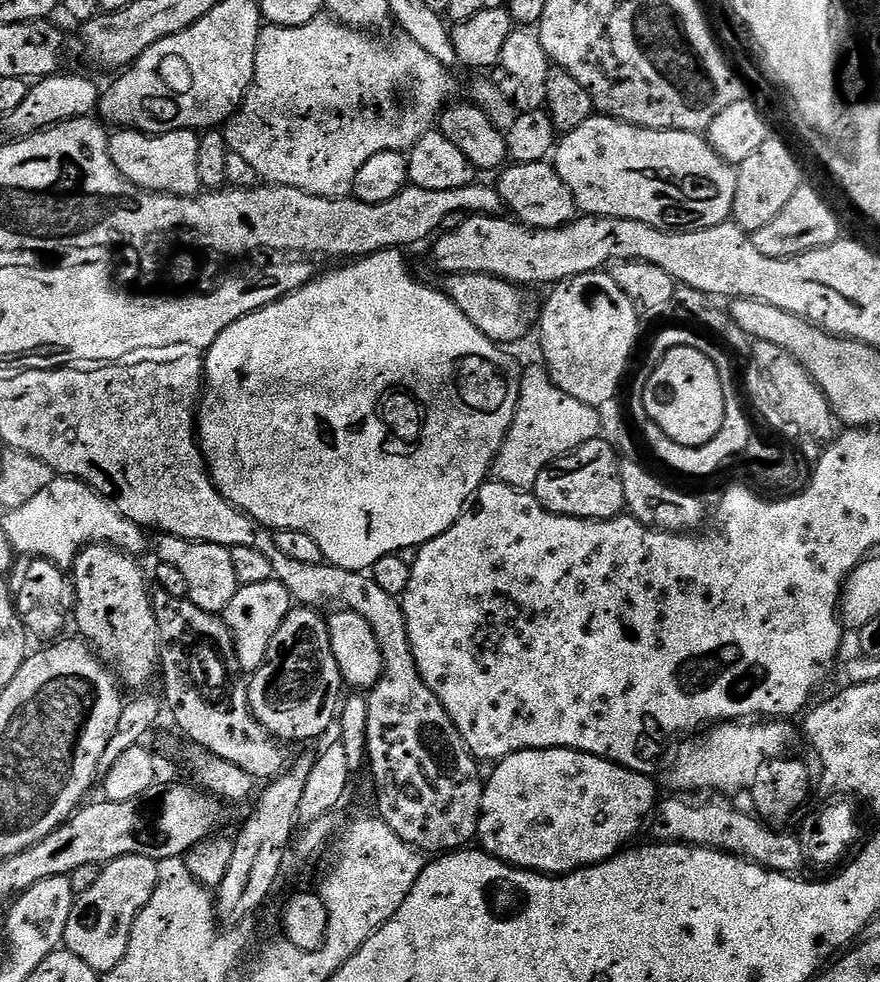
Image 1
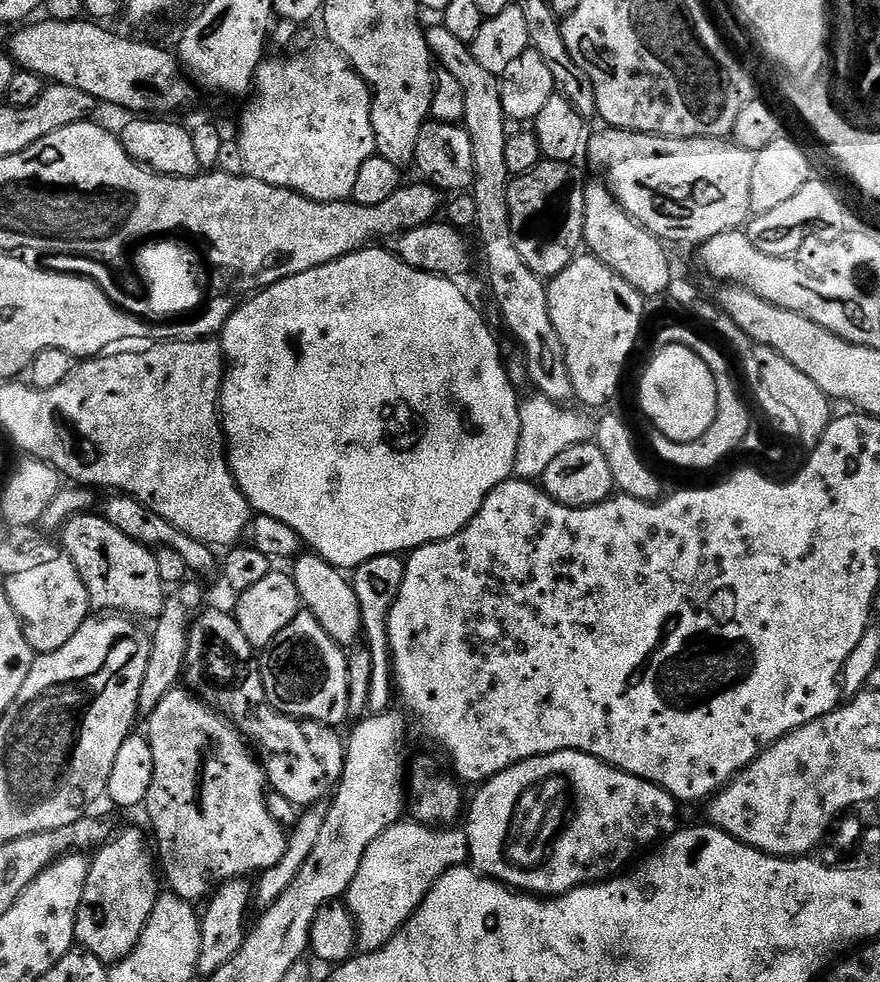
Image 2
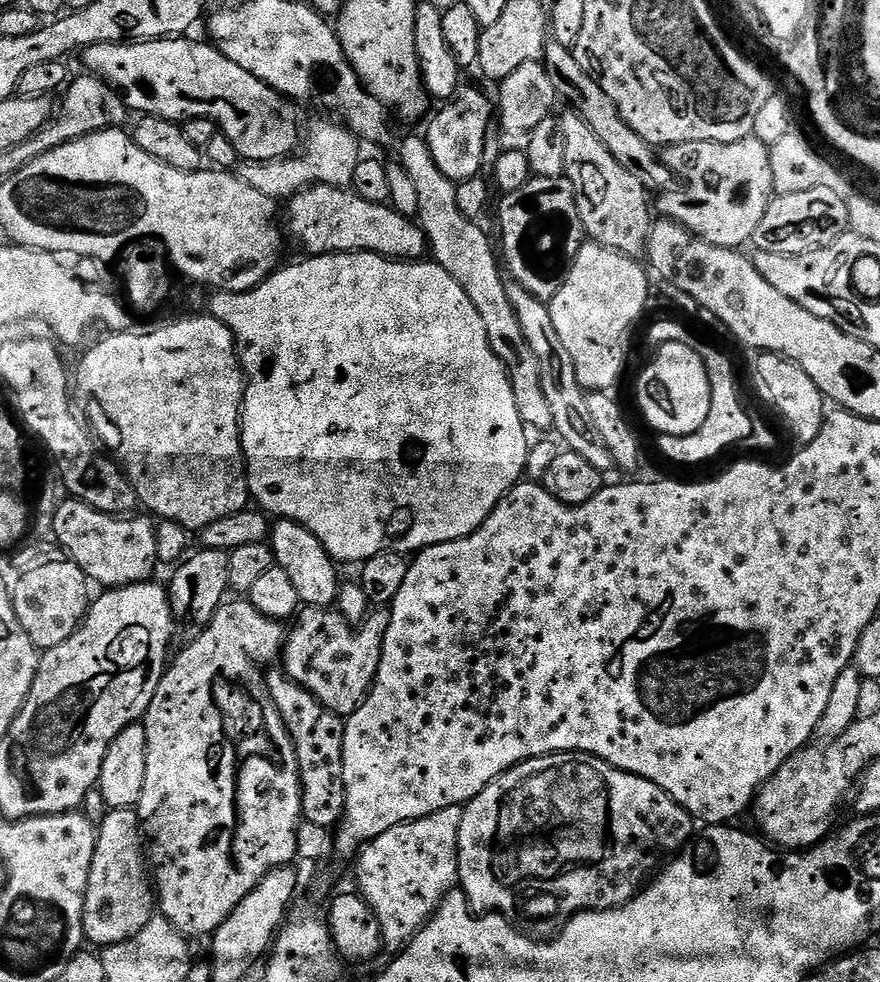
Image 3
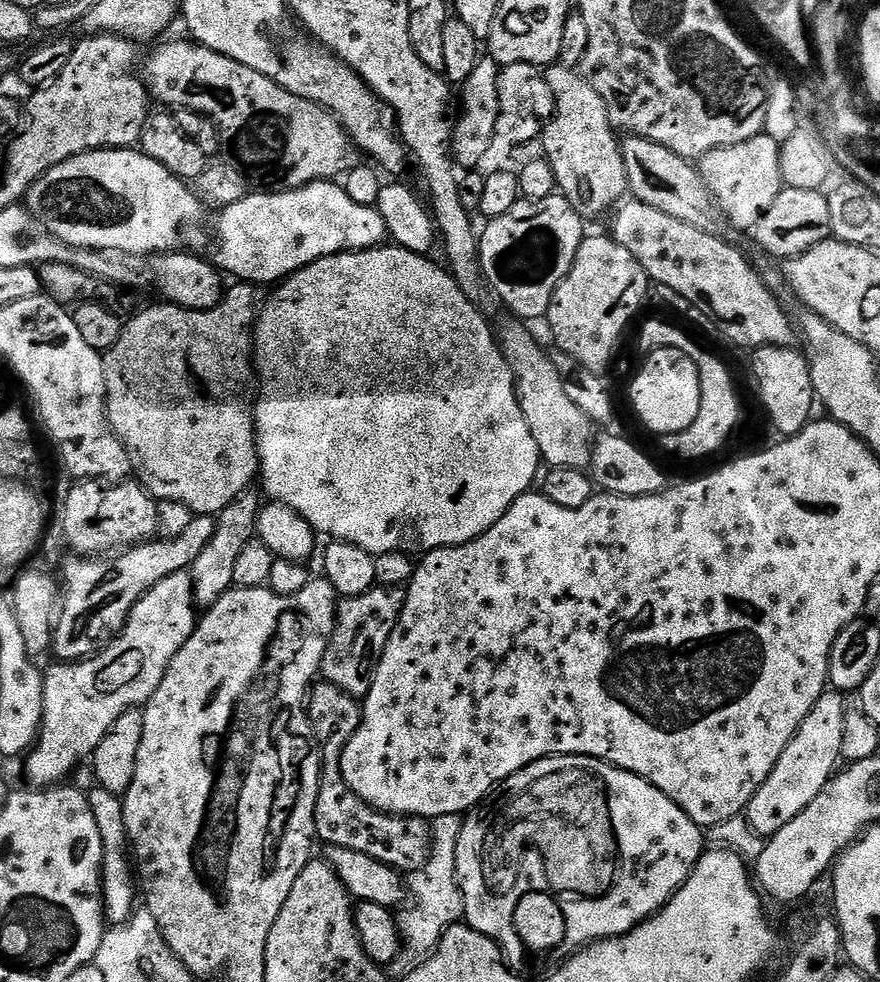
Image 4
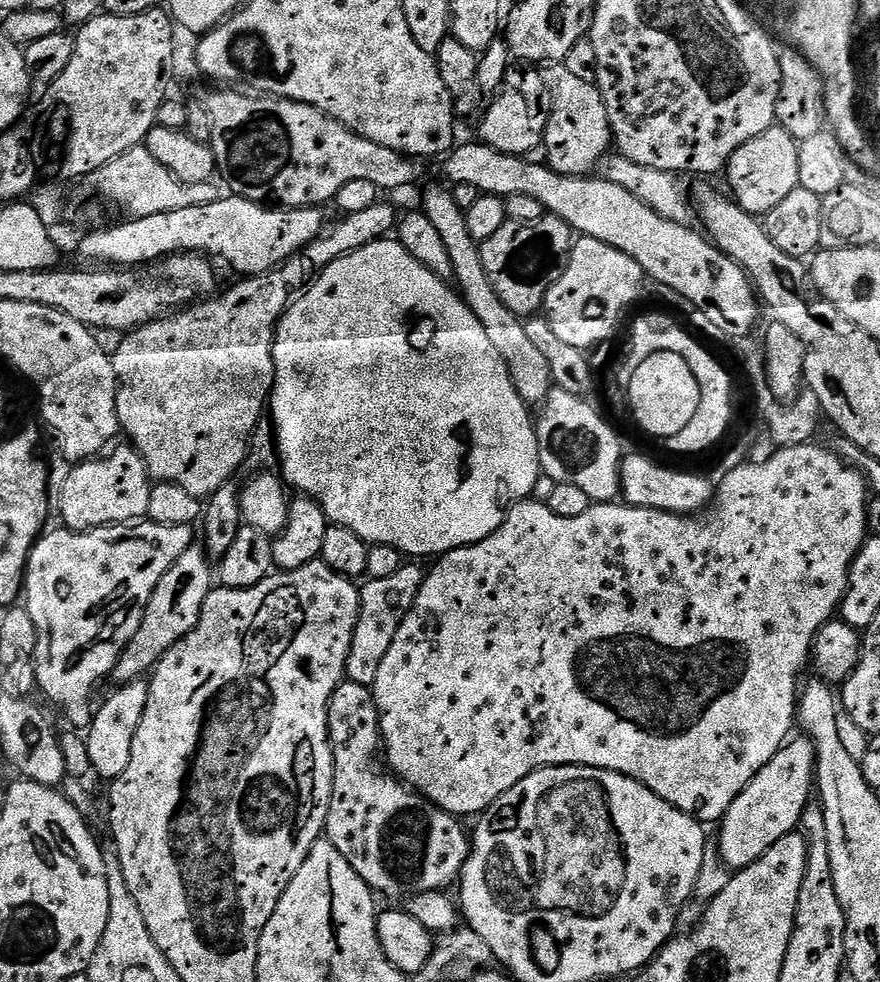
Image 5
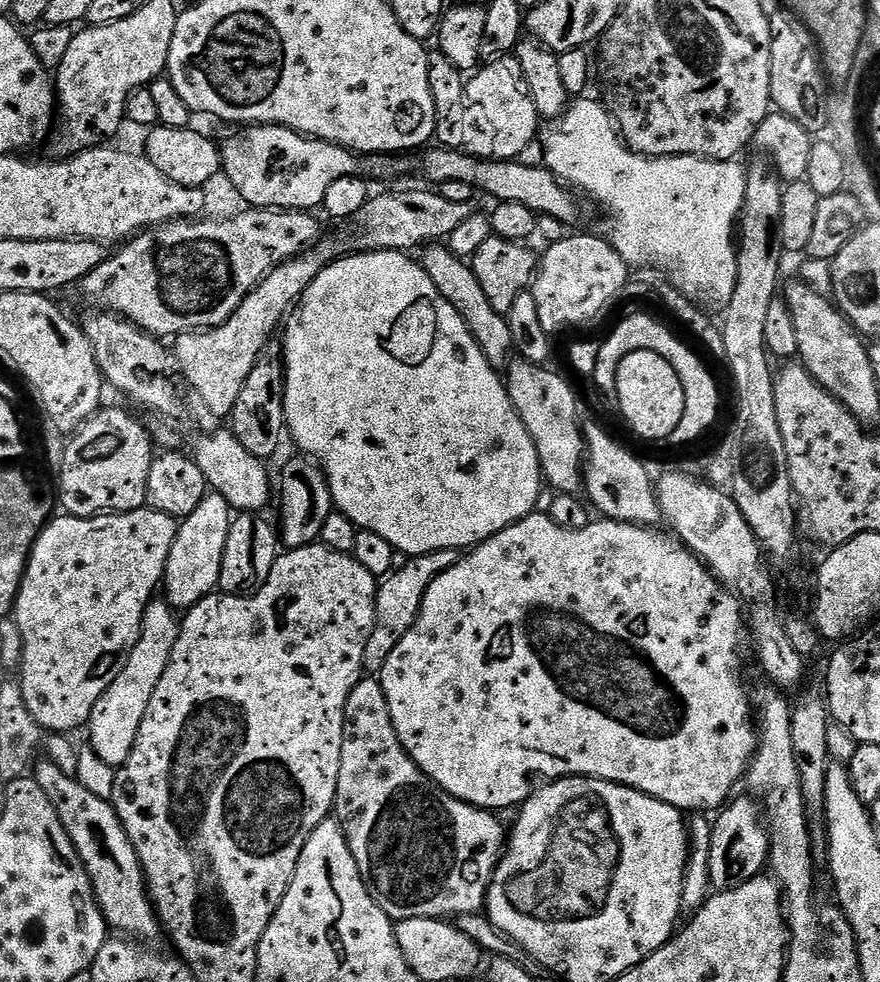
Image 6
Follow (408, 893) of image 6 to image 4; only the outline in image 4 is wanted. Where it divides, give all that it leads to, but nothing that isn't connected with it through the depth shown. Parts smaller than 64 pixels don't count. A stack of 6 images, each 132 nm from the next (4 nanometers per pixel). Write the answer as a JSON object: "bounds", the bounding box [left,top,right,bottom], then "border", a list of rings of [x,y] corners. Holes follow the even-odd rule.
{"bounds":[306,682,433,874],"border":[[[320,682],[309,691],[306,707],[320,746],[320,785],[318,802],[314,806],[314,826],[319,843],[342,846],[346,850],[360,850],[362,854],[378,858],[378,862],[390,865],[401,874],[418,871],[432,855],[433,825],[424,818],[394,816],[371,808],[344,781],[342,754],[350,738],[354,738],[360,728],[361,701],[338,686]]]}

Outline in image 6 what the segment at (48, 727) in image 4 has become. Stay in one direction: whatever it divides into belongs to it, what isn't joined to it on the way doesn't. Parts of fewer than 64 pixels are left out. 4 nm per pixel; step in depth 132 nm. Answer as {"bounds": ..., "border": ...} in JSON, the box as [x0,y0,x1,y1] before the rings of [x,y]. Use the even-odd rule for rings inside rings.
{"bounds":[162,494,234,609],"border":[[[209,494],[202,498],[202,502],[194,509],[194,514],[179,521],[162,581],[163,595],[173,609],[190,609],[202,598],[217,591],[222,574],[222,554],[226,550],[226,538],[230,534],[233,519],[234,510],[228,505],[226,498]]]}

